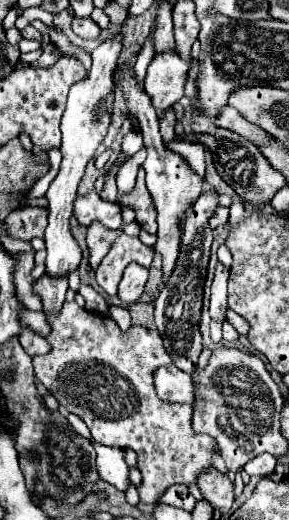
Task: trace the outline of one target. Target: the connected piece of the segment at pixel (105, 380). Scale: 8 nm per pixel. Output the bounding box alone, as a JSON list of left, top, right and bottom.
[32,302,216,504]

